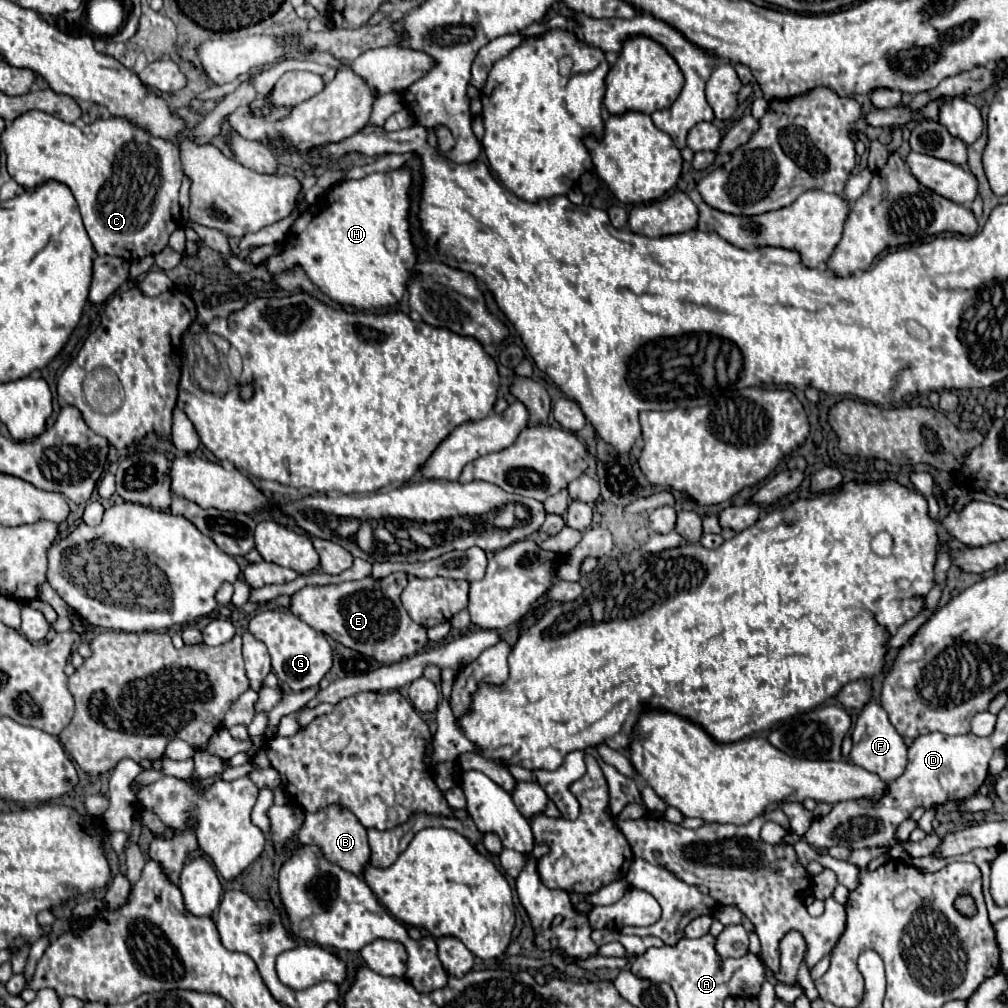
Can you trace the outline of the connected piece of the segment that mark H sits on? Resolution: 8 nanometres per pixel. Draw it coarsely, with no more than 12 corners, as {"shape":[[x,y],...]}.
{"shape":[[408,170],[340,182],[292,224],[270,274],[334,302],[402,300],[416,254]]}

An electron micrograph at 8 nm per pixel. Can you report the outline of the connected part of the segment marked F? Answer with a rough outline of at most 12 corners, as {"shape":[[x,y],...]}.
{"shape":[[870,700],[852,728],[850,764],[884,782],[906,768],[906,744]]}

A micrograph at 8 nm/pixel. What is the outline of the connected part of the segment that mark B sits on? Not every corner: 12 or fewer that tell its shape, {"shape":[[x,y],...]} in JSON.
{"shape":[[344,808],[306,812],[298,840],[360,876],[366,828]]}

